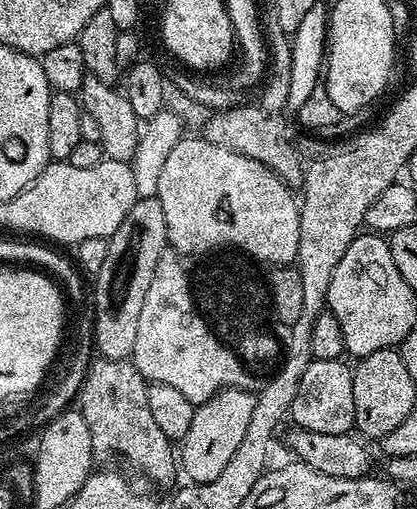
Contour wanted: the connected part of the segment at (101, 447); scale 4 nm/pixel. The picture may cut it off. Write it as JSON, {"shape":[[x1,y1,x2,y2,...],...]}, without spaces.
{"shape":[[98,357,91,362,90,368,86,371,82,389,78,392,76,407,81,411,84,421,88,421,92,437,92,453,99,464,127,467,122,469,127,472,135,471,136,474,143,475,154,483,170,483,174,479,174,467,176,471,176,447,152,418,152,413,148,409,147,386,148,381,136,370,130,359]]}

